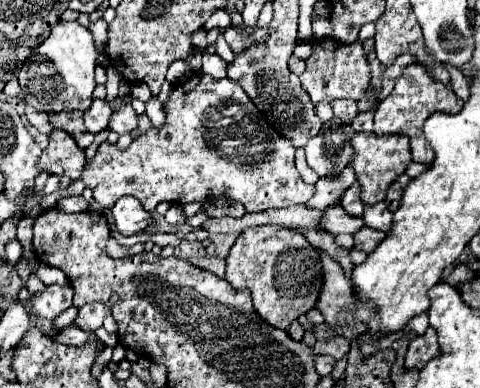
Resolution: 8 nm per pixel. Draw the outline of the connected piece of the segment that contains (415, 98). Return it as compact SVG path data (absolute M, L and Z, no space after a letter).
M410 64L404 68L402 76L396 80L396 86L390 92L390 96L378 104L376 114L374 114L374 132L408 136L410 148L412 148L412 160L430 164L430 160L434 158L434 152L430 152L430 146L426 144L426 138L422 134L422 124L424 124L426 116L430 116L430 112L436 112L436 110L458 112L458 108L462 108L462 104L464 104L462 98L458 98L448 86L432 80L420 64Z

